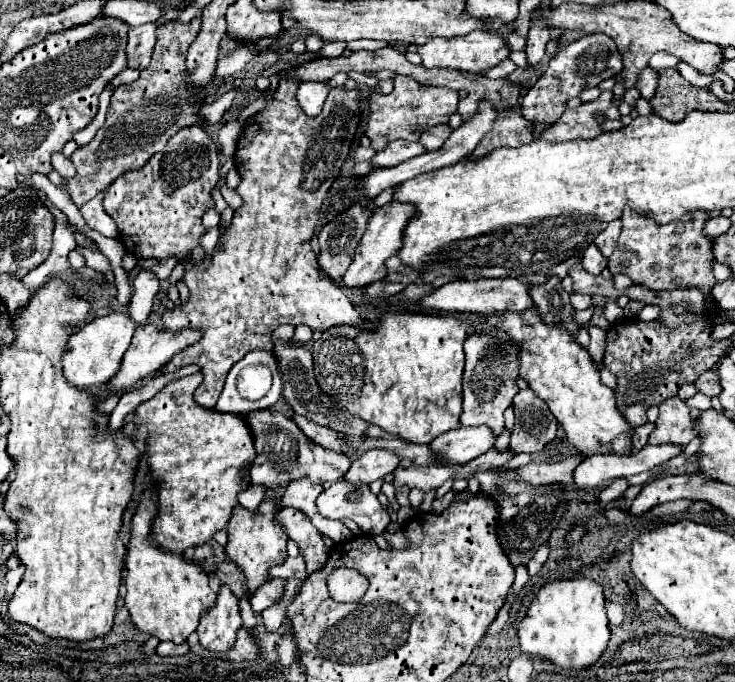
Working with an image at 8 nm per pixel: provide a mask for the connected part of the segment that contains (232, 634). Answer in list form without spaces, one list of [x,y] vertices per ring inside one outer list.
[[[219,590],[213,610],[205,612],[199,622],[199,644],[209,652],[227,652],[233,648],[239,628],[241,614],[237,596],[229,594],[229,590]]]

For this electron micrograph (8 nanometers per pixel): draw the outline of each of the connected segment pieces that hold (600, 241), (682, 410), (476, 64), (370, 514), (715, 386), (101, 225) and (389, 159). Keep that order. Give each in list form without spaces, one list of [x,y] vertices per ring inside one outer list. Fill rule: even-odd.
[[[615,220],[611,222],[597,238],[595,238],[595,244],[599,246],[599,250],[603,252],[603,256],[611,256],[613,250],[615,250],[615,244],[617,244],[617,238],[619,238],[619,232],[621,232],[621,222]]]
[[[677,396],[661,402],[661,412],[655,422],[655,430],[649,436],[651,444],[675,444],[687,446],[695,438],[693,420],[689,416],[689,406]]]
[[[473,30],[465,36],[455,36],[455,38],[431,38],[427,44],[421,44],[417,52],[423,58],[425,68],[457,68],[473,74],[487,72],[509,56],[509,48],[503,36],[485,30]]]
[[[343,480],[325,484],[317,498],[317,510],[331,520],[351,518],[367,536],[381,534],[389,524],[387,510],[381,508],[369,486],[349,486]]]
[[[705,370],[695,382],[693,386],[701,392],[701,394],[707,394],[707,396],[717,396],[719,394],[719,382],[717,382],[717,372],[715,370]]]
[[[97,194],[93,200],[89,200],[81,208],[81,216],[87,222],[87,226],[93,228],[93,230],[97,230],[99,234],[109,236],[109,238],[117,238],[119,236],[115,222],[109,218],[109,214],[101,206],[101,194]]]
[[[393,140],[371,158],[371,164],[375,164],[375,166],[395,166],[395,164],[401,164],[401,162],[405,162],[405,160],[417,156],[417,154],[423,154],[423,152],[425,152],[425,148],[419,142]]]

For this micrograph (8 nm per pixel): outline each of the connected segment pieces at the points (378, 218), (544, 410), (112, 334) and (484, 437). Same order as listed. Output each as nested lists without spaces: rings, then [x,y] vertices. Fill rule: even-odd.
[[[397,202],[385,204],[385,206],[373,210],[373,214],[367,222],[367,230],[361,236],[359,246],[353,254],[353,262],[343,276],[343,286],[365,288],[365,286],[385,278],[385,260],[397,252],[397,246],[401,246],[401,226],[405,226],[405,222],[409,222],[409,214],[413,214],[413,206],[405,206],[405,204],[397,204]]]
[[[519,390],[517,396],[513,398],[513,408],[515,408],[515,428],[517,434],[511,434],[509,442],[509,452],[513,456],[517,454],[533,454],[543,450],[557,434],[559,434],[559,424],[553,418],[551,410],[533,394],[533,390]]]
[[[111,312],[103,318],[93,318],[75,334],[71,334],[61,356],[65,380],[81,390],[95,392],[103,388],[121,366],[121,358],[131,342],[131,330],[135,330],[135,322],[129,316],[125,316],[123,312]]]
[[[487,426],[455,428],[439,434],[431,444],[431,452],[441,464],[465,464],[475,456],[487,452],[495,442],[493,432]]]

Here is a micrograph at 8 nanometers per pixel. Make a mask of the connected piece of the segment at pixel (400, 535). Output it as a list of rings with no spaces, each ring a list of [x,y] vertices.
[[[399,529],[394,534],[385,530],[382,536],[386,539],[388,544],[394,549],[404,549],[408,546],[408,540],[404,535],[404,531]]]

